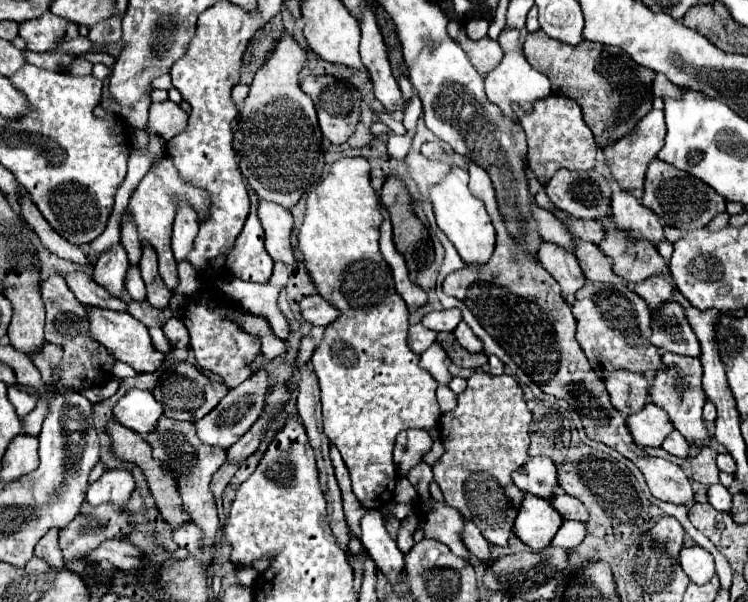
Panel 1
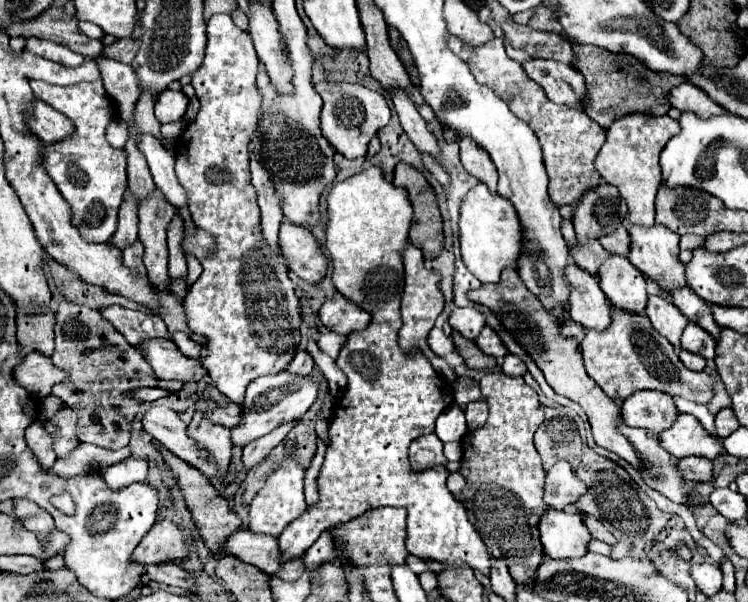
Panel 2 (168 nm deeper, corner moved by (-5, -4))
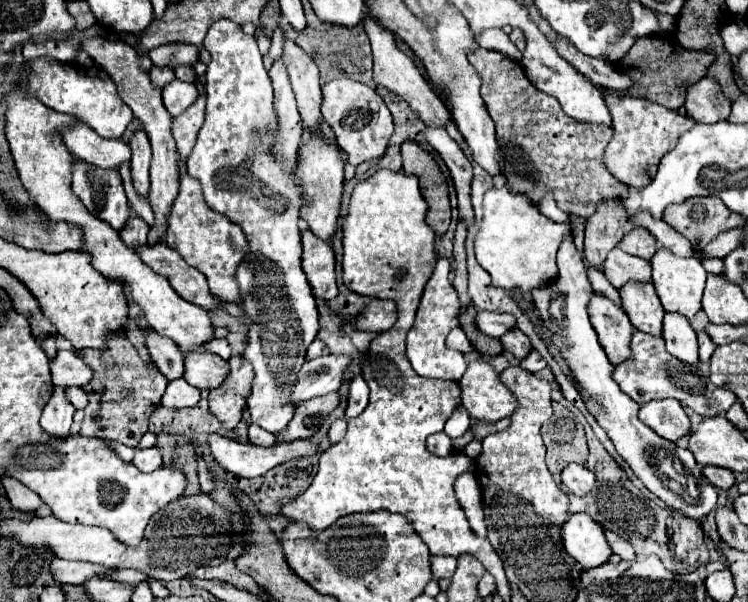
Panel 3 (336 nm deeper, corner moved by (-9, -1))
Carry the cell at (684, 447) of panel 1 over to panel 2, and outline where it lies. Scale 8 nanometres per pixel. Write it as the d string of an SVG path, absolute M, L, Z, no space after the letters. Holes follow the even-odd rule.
M687 456L679 460L679 470L687 480L697 480L697 482L705 482L711 480L711 462L703 456Z

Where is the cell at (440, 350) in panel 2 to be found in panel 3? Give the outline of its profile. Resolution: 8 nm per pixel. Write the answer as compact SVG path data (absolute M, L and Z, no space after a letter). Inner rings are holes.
M453 327L453 329L451 329L451 333L447 335L447 347L449 347L449 349L457 349L457 351L461 351L461 353L471 353L471 351L475 351L473 345L471 345L471 341L467 339L467 335L463 333L461 327Z

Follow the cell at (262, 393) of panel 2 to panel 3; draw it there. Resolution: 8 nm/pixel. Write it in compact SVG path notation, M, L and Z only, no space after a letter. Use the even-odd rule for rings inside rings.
M327 355L305 361L297 375L297 385L291 387L293 401L307 401L317 395L333 393L343 383L343 373L351 365L351 357L347 355Z

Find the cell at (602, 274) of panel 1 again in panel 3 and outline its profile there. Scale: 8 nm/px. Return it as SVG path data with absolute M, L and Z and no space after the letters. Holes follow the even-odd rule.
M627 283L619 289L623 299L623 309L629 315L633 327L643 333L661 337L663 333L663 305L653 289L653 283Z

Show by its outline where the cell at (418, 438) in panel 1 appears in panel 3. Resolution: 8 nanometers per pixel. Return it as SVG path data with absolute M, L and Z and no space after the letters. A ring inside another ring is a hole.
M441 431L441 433L435 433L427 439L427 447L431 453L435 453L439 457L447 457L451 453L453 445L451 445L451 439Z

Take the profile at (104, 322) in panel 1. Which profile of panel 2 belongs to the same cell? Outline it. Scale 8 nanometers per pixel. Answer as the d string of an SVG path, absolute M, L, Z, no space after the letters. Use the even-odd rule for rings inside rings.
M145 340L139 350L143 352L143 358L147 358L147 364L153 368L155 376L161 380L189 382L201 380L207 374L207 370L197 360L189 360L187 356L183 356L171 340Z

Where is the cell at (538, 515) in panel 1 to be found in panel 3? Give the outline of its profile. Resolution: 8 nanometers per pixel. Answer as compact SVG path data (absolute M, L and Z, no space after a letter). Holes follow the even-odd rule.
M585 513L569 515L569 519L561 525L561 535L567 553L577 559L583 569L599 567L613 555L603 527Z

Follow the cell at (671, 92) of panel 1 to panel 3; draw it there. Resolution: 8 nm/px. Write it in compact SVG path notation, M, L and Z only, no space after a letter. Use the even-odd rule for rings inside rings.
M705 77L687 91L685 109L697 123L715 123L729 117L731 101L723 95L717 81Z

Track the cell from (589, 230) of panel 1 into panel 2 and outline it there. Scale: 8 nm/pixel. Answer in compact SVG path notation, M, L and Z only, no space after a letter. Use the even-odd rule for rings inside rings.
M619 226L611 236L601 236L599 242L611 254L621 254L621 256L629 254L629 234L625 226Z

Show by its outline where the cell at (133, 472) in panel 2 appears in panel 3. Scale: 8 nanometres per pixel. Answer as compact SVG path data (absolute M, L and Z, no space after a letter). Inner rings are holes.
M151 447L151 449L137 449L135 453L135 459L133 459L133 465L145 473L149 471L155 471L163 465L163 455L161 455L161 449L159 447Z

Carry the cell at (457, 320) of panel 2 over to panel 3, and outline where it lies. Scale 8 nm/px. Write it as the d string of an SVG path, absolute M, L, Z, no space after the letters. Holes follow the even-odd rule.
M479 311L477 317L475 317L475 323L477 323L481 333L491 335L491 337L503 337L503 333L507 333L515 327L515 317L513 315L489 313L489 311Z

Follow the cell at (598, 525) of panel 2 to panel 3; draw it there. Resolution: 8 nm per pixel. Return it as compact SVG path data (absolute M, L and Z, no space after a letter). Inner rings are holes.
M605 531L605 537L607 537L613 553L617 553L623 561L633 561L633 559L635 559L635 551L633 551L633 547L631 547L629 541L621 539L619 535L615 535L615 533L611 533L611 531Z

